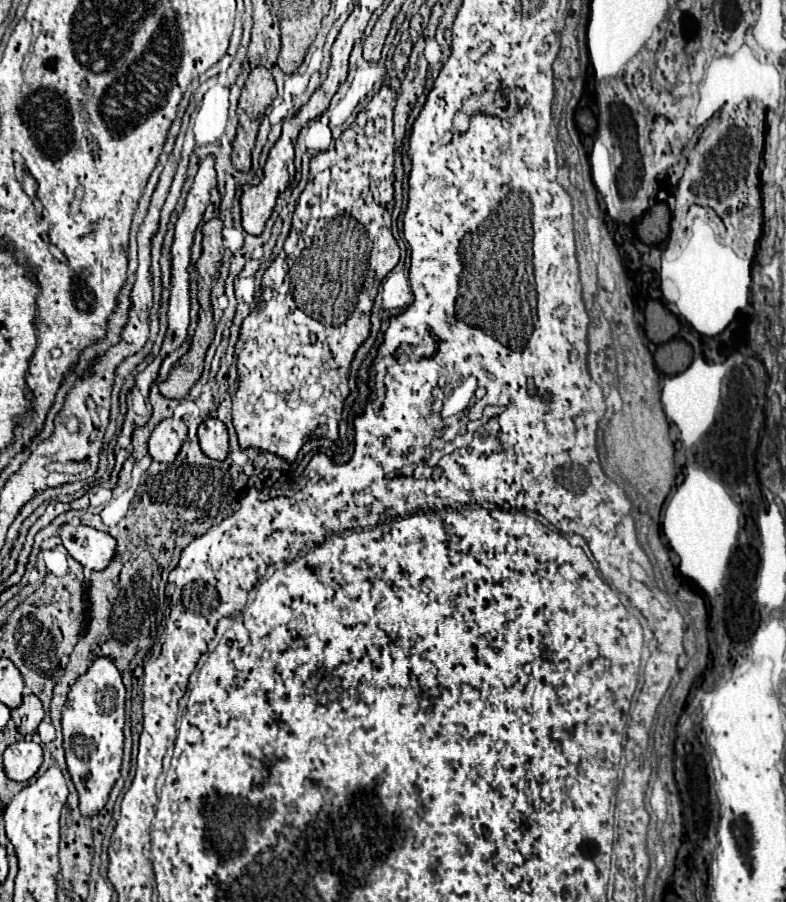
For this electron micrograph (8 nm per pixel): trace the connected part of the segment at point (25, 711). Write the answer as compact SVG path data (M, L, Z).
M29 694L23 698L23 704L19 708L13 708L11 710L11 718L15 720L17 724L17 730L23 734L23 736L29 736L37 730L39 722L43 720L45 712L43 712L43 706L39 702L39 698L35 694Z

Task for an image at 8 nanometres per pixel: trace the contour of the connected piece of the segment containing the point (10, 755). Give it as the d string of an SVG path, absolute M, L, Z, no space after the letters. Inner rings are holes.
M31 740L15 742L3 752L3 770L15 782L27 782L31 776L35 776L41 762L41 746Z

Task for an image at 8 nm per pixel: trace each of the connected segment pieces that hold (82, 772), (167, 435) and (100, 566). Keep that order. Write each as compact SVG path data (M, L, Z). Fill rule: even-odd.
M99 658L73 684L67 704L63 706L63 750L67 770L79 794L81 816L93 818L107 804L109 792L119 778L123 758L125 726L125 686L121 674L109 658Z
M165 418L149 438L149 454L157 462L173 462L187 438L187 424L179 418Z
M65 524L61 540L69 554L87 570L105 570L117 552L117 542L111 534L83 524Z

